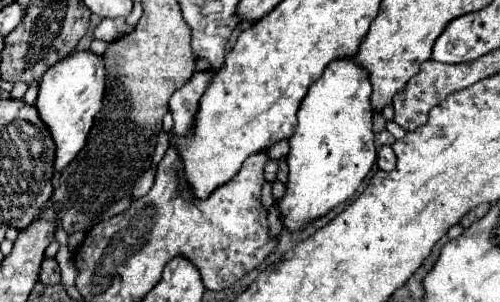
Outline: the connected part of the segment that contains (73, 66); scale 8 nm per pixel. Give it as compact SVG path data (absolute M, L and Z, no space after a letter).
M88 50L60 60L42 76L36 110L42 116L42 122L46 122L46 126L50 128L50 136L54 136L54 172L62 172L62 168L66 168L66 164L70 164L74 156L84 148L88 132L94 124L94 116L102 108L104 84L106 72L102 56L96 56Z

